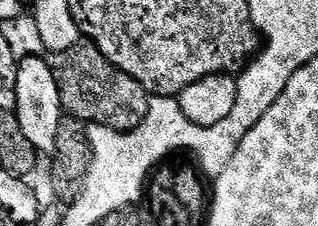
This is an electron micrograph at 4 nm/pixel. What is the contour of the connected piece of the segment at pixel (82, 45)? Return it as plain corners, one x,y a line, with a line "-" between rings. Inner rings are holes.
80,39
64,53
54,54
53,68
63,112
68,118
84,123
115,123
115,120
125,120
127,109
135,105
135,80
109,63
109,59
105,59
105,55
101,55
101,51
91,41

